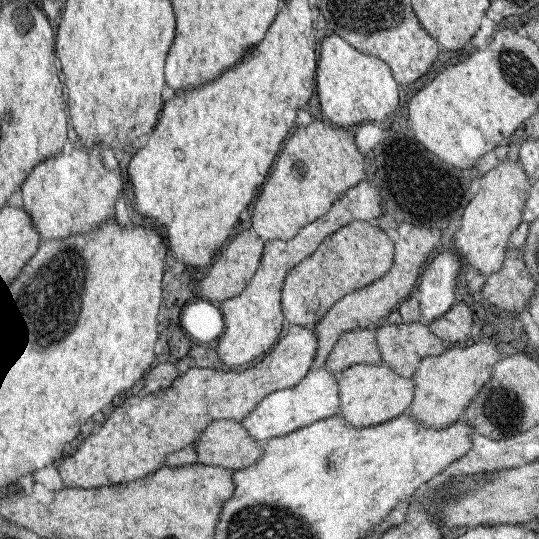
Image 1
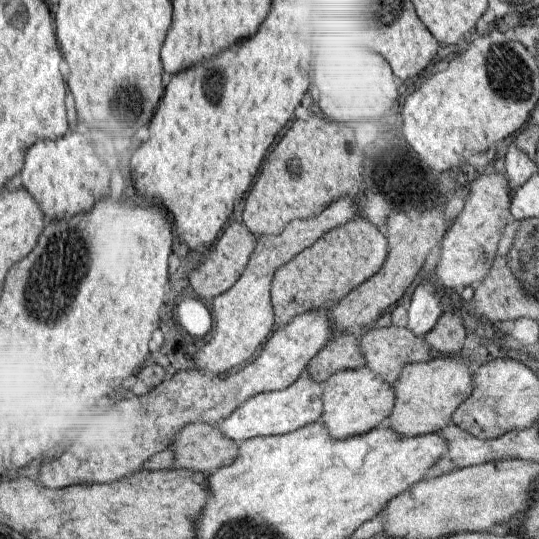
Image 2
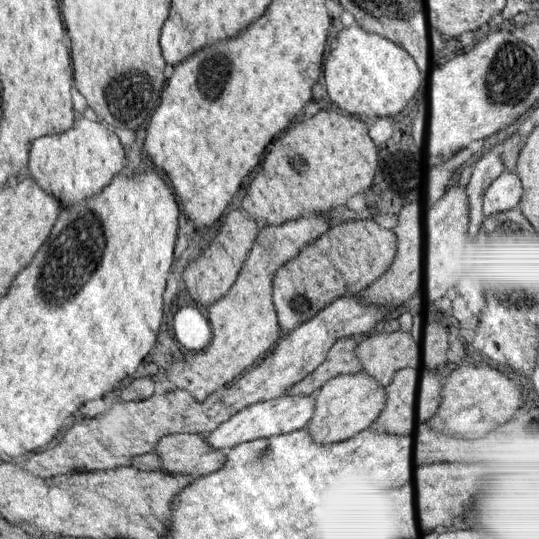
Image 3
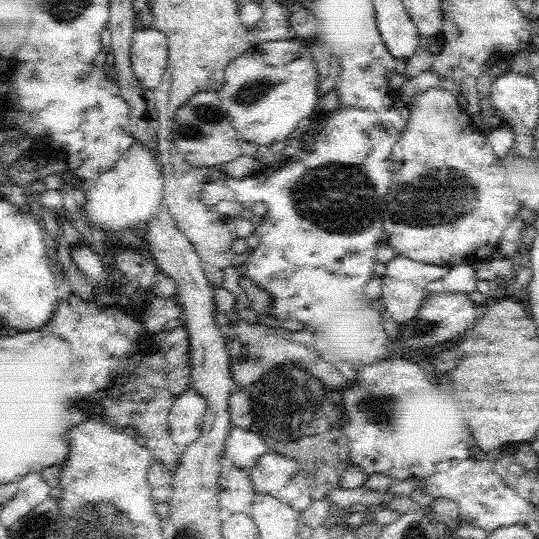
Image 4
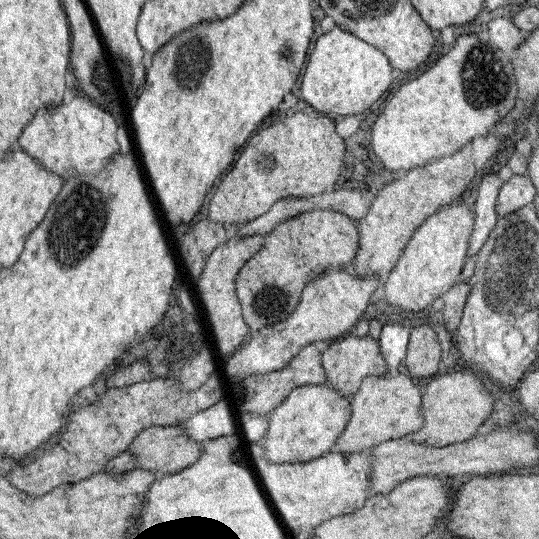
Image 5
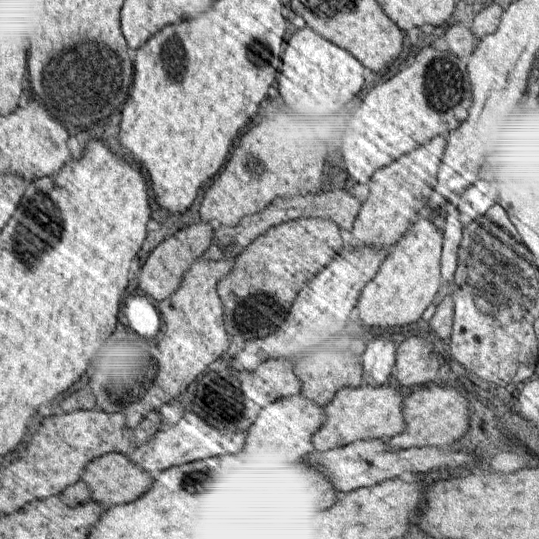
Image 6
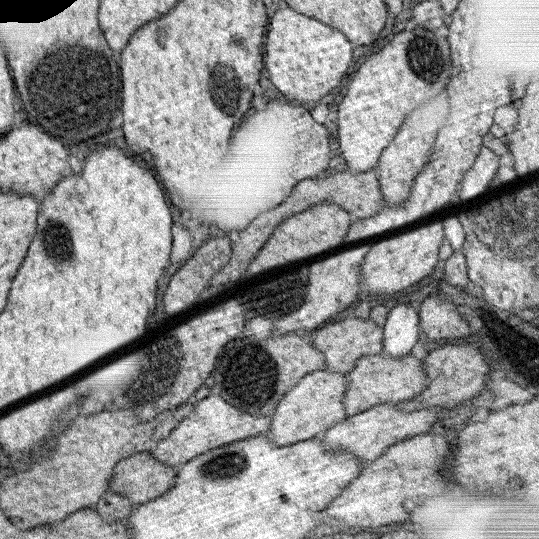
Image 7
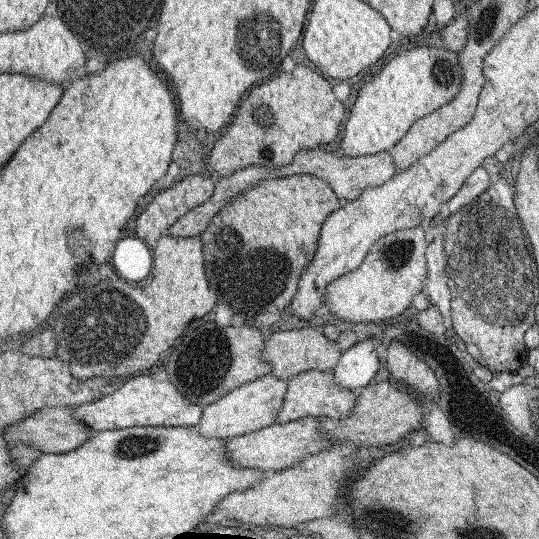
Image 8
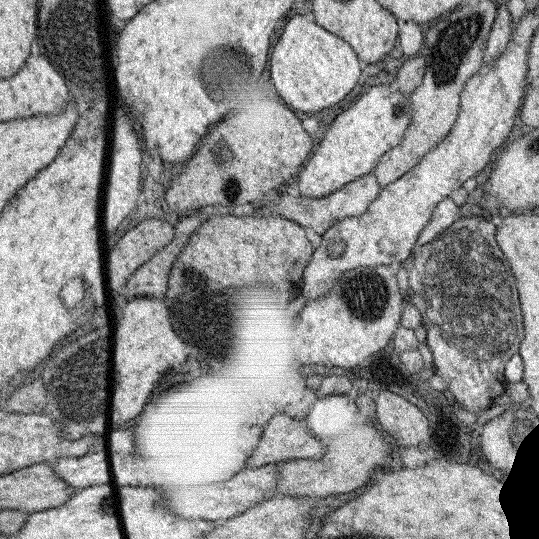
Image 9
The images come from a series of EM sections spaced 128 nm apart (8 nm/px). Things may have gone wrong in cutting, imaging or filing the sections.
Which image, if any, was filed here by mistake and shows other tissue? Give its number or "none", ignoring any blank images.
4

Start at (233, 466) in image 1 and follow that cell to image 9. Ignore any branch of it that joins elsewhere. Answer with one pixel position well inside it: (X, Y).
(39, 488)

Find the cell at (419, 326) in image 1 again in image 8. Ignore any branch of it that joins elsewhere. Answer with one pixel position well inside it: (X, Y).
(292, 353)

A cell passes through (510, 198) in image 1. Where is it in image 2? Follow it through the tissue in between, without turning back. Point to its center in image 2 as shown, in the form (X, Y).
(468, 251)

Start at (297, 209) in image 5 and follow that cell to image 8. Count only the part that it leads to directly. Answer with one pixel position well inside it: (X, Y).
(348, 176)

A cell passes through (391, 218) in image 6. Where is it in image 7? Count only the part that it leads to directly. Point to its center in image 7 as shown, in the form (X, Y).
(408, 153)

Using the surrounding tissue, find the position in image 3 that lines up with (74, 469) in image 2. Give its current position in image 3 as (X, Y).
(78, 461)

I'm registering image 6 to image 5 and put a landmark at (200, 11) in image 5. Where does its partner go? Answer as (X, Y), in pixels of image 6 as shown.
(182, 20)

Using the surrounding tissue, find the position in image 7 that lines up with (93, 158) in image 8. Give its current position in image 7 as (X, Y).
(95, 241)

